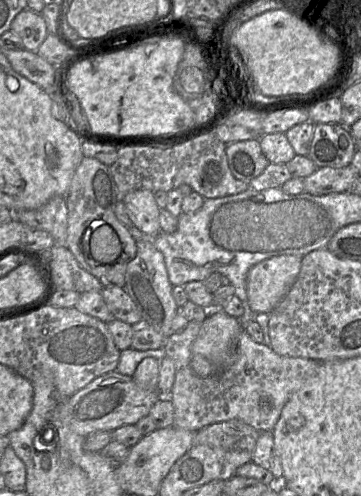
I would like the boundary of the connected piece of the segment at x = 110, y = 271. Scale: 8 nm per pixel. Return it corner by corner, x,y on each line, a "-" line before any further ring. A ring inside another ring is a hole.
84,157
71,179
65,195
65,202
67,206
66,248
72,253
79,266
95,276
103,287
116,285
124,288
127,264
135,258
137,246
136,240
131,235
129,229
115,216
114,208
118,202
118,190
109,166
106,166
96,158
-
95,220
103,220
105,224
110,225
120,239
122,252
112,264
96,262
91,257
89,242
87,242
87,245
83,245
83,234
91,222

